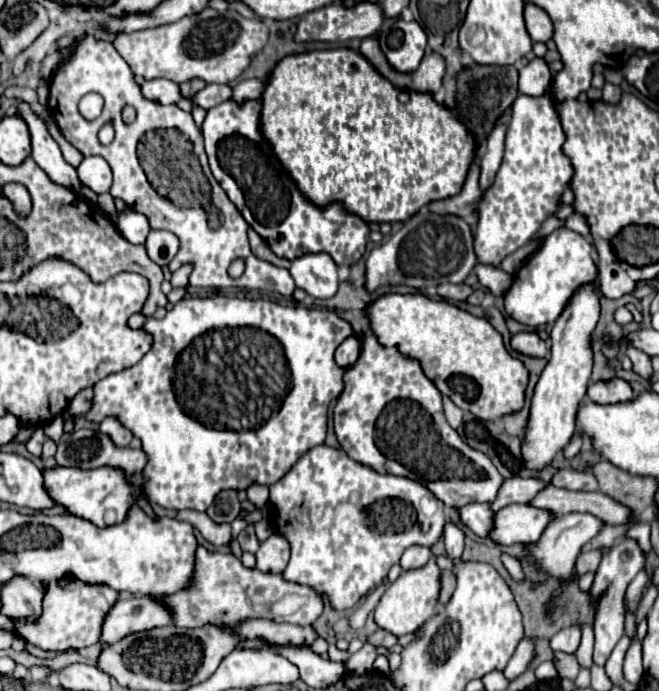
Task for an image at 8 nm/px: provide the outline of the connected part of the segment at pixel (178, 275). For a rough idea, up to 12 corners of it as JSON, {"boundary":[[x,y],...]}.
{"boundary":[[191,264],[173,272],[173,288],[187,286]]}

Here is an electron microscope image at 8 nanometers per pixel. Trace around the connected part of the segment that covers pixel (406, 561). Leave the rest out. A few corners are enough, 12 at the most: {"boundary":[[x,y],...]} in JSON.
{"boundary":[[409,546],[401,556],[403,570],[429,562],[427,546]]}

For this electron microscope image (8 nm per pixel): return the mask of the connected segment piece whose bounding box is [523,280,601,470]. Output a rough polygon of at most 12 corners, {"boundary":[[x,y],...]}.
{"boundary":[[599,280],[551,330],[523,460],[539,470],[569,444],[593,366]]}

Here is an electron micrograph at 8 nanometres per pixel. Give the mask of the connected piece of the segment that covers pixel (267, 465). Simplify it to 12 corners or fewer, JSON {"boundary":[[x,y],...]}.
{"boundary":[[185,298],[93,386],[145,498],[207,510],[323,444],[331,310]]}

